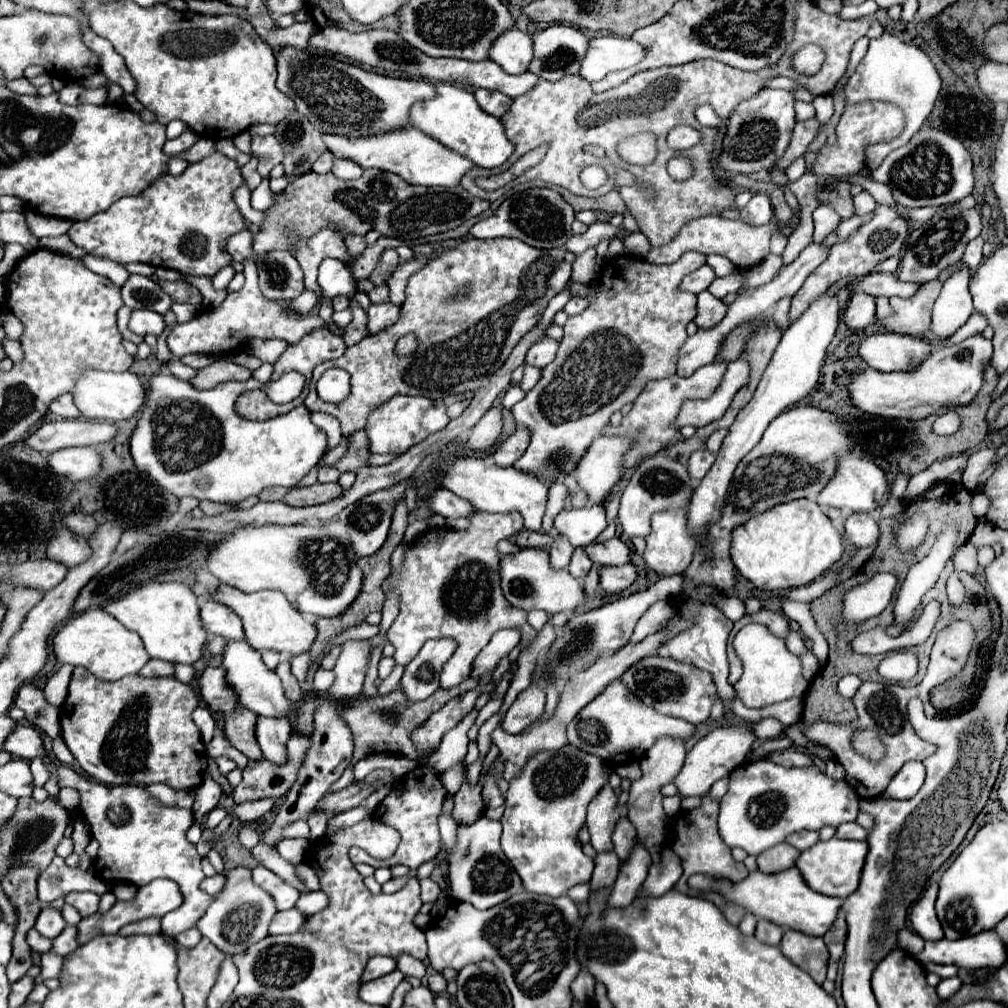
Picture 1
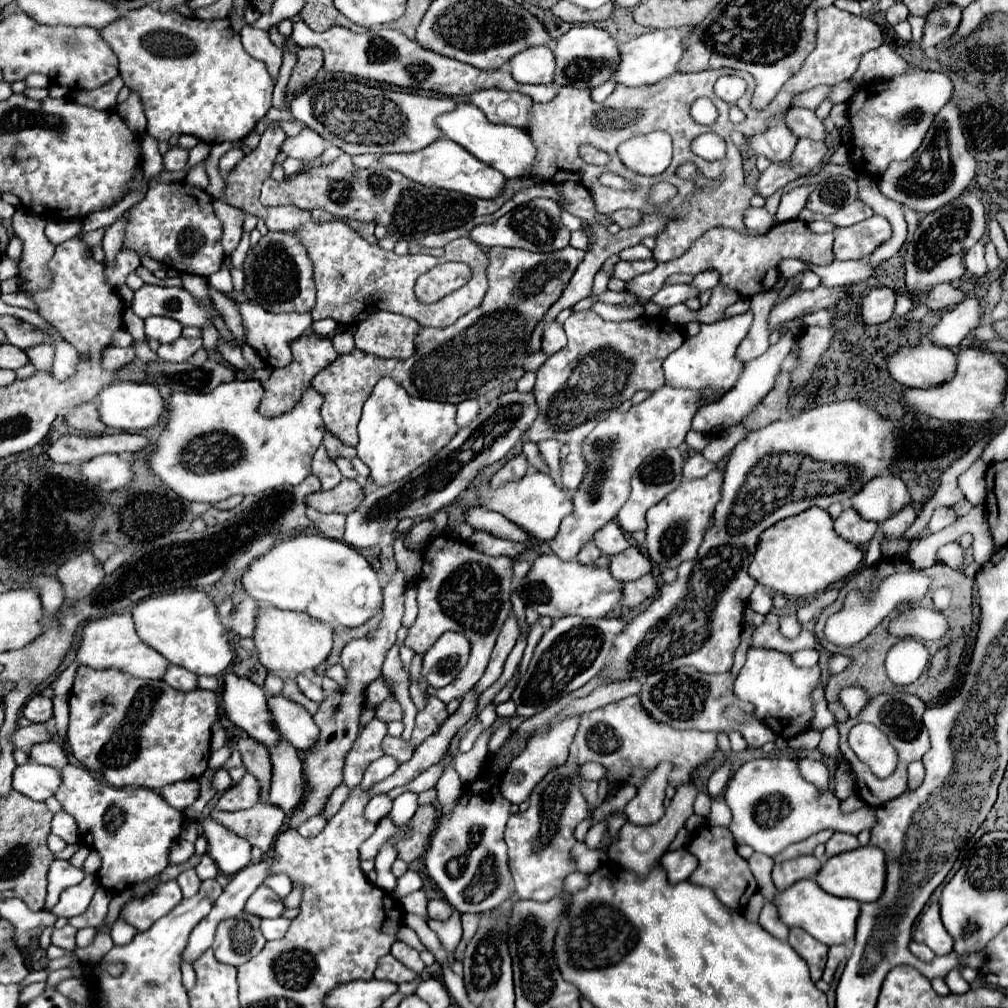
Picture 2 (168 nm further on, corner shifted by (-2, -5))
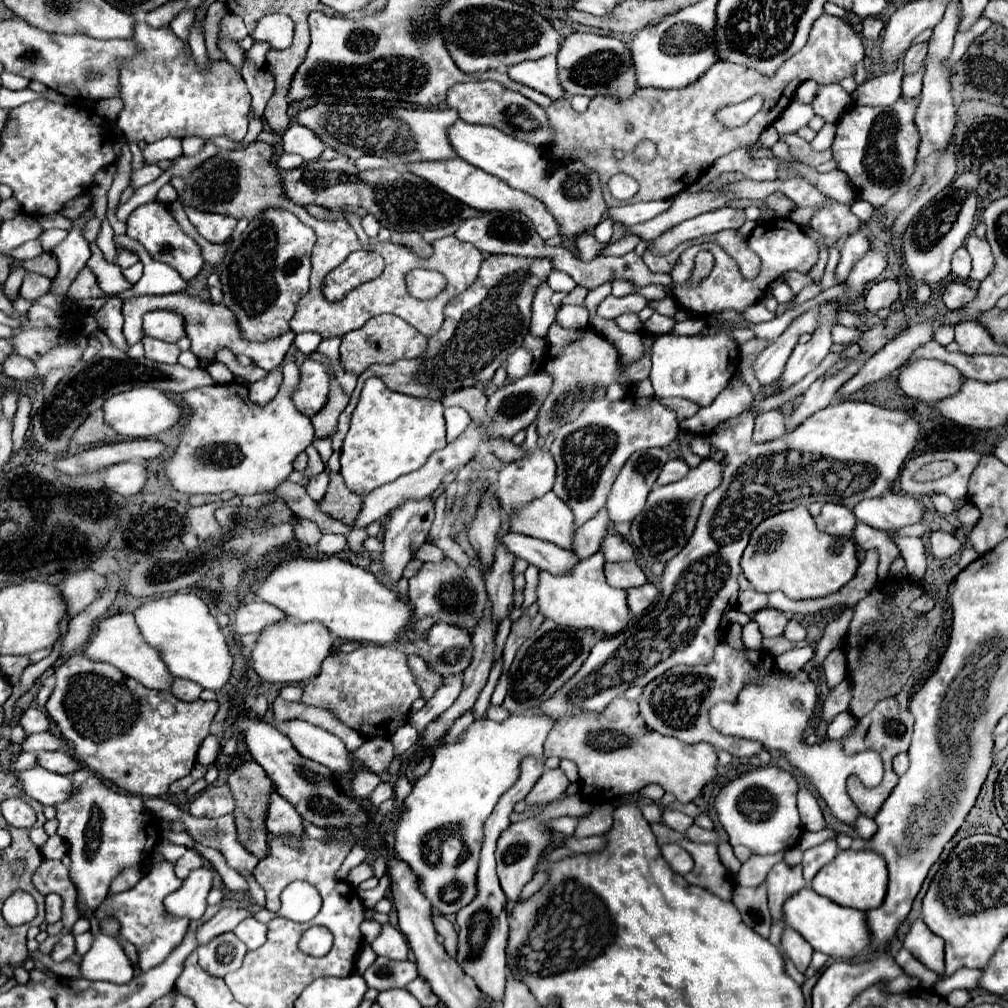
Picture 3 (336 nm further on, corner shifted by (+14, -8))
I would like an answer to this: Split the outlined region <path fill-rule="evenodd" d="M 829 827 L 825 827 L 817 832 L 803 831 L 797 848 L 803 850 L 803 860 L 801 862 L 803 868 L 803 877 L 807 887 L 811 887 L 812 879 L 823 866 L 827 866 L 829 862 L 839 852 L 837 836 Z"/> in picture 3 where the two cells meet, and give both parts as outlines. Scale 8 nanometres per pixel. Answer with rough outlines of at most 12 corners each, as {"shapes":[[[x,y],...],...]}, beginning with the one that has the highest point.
{"shapes":[[[829,827],[803,831],[797,848],[814,848],[837,835]],[[831,838],[803,851],[801,865],[807,887],[832,862],[838,843]]]}

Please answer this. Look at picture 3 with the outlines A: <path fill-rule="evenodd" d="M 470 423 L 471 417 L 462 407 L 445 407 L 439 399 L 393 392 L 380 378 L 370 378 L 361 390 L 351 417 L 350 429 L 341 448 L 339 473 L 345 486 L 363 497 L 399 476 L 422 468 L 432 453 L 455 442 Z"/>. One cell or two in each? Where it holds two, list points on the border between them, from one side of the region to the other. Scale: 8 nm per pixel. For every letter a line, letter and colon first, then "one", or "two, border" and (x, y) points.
A: two, border (445, 407), (443, 414), (447, 442)

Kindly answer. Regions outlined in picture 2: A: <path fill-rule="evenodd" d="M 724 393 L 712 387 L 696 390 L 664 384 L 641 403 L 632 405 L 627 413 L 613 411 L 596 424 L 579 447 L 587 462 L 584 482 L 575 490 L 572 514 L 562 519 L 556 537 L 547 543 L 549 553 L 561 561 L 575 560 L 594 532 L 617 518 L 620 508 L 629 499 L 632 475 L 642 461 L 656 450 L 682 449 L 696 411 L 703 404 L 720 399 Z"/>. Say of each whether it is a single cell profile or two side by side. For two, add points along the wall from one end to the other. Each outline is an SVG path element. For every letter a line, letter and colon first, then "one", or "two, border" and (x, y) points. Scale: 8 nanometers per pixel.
A: one

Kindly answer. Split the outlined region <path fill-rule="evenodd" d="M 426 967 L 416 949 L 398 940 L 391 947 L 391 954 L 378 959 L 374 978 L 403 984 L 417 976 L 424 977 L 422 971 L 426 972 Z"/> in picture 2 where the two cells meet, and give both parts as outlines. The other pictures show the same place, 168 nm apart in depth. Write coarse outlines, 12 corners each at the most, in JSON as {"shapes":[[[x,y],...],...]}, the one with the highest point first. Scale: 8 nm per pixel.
{"shapes":[[[398,940],[391,947],[405,967],[424,977],[427,966],[416,949]],[[391,954],[380,957],[375,979],[403,984],[415,971]]]}

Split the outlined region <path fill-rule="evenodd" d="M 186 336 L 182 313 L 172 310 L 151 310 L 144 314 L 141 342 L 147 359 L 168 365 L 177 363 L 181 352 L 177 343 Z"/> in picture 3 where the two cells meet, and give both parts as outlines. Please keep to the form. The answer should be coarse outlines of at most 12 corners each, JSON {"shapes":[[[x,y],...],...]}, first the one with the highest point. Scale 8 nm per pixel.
{"shapes":[[[151,310],[143,335],[166,343],[187,336],[184,315]],[[148,335],[141,342],[147,359],[168,365],[177,363],[177,343]]]}

